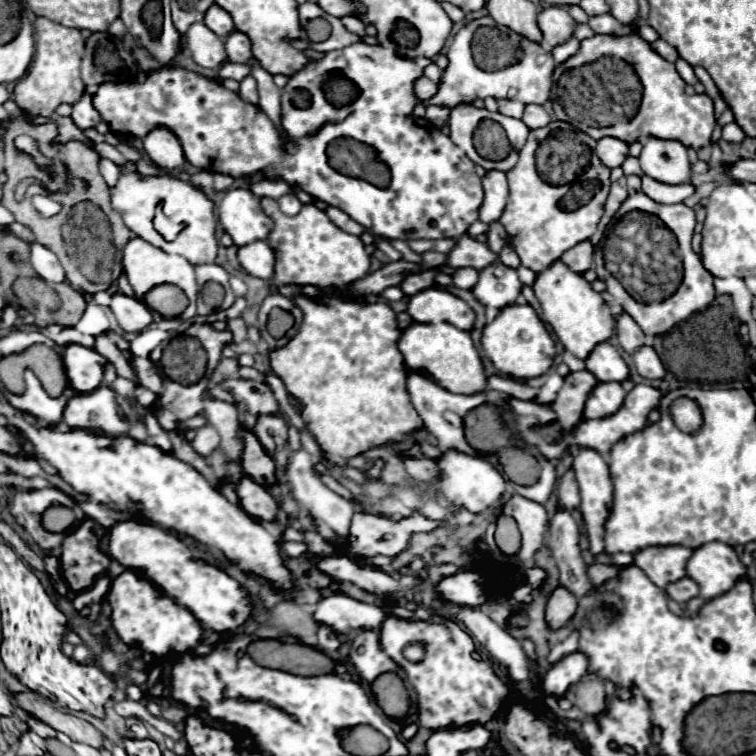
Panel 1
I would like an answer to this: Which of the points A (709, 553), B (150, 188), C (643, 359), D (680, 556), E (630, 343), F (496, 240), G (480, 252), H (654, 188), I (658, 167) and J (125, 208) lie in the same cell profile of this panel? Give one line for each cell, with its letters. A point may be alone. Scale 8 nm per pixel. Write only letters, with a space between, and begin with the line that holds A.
A
B J
C
D
E
F
G
H
I

